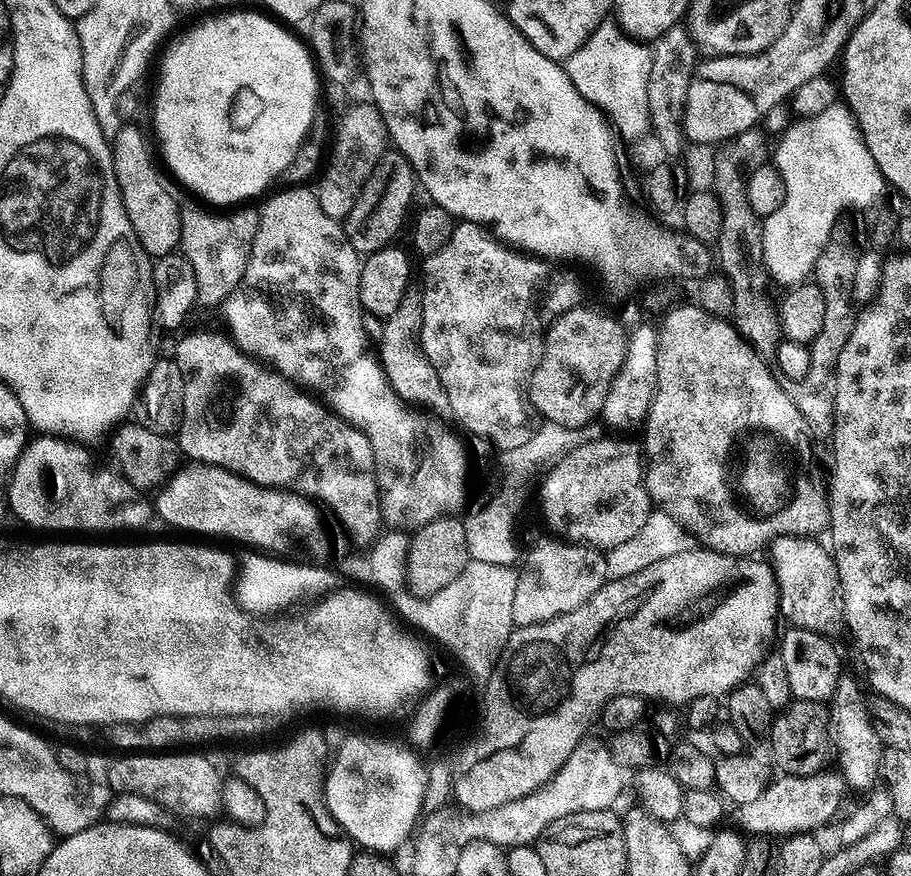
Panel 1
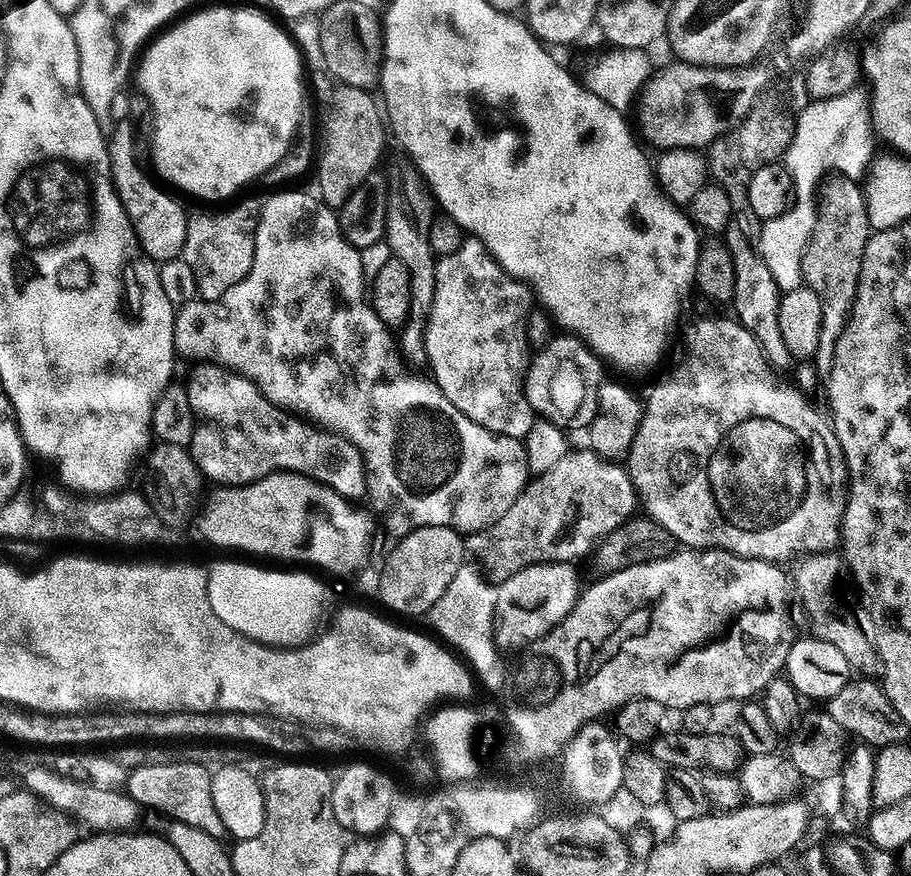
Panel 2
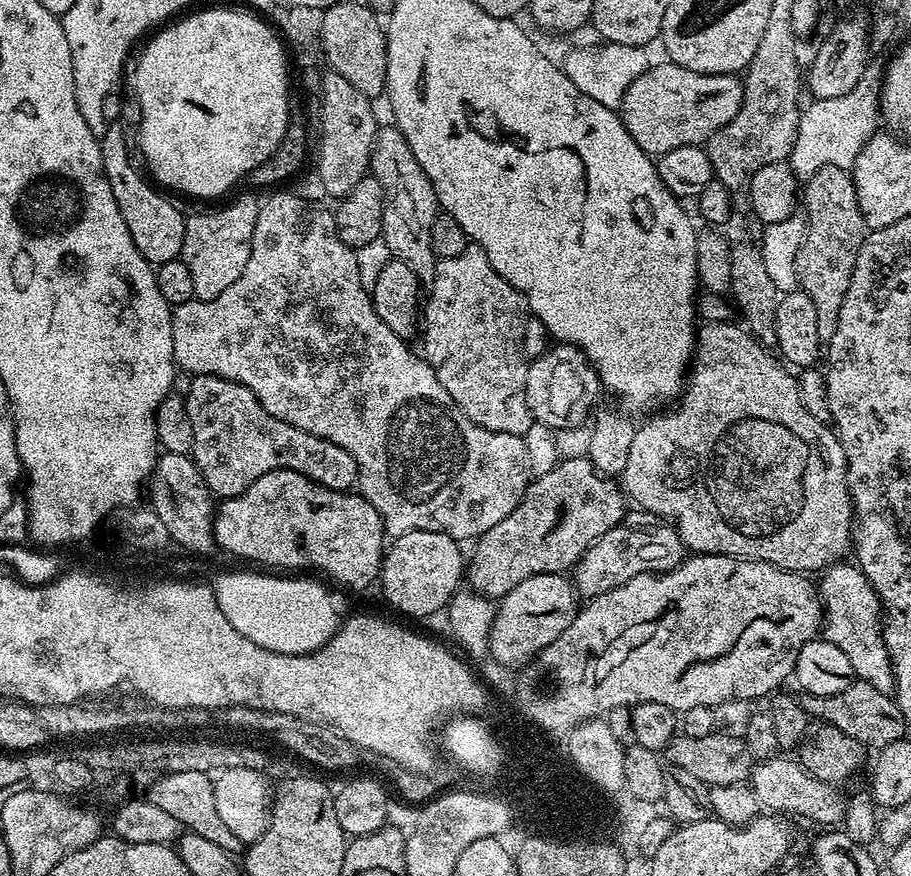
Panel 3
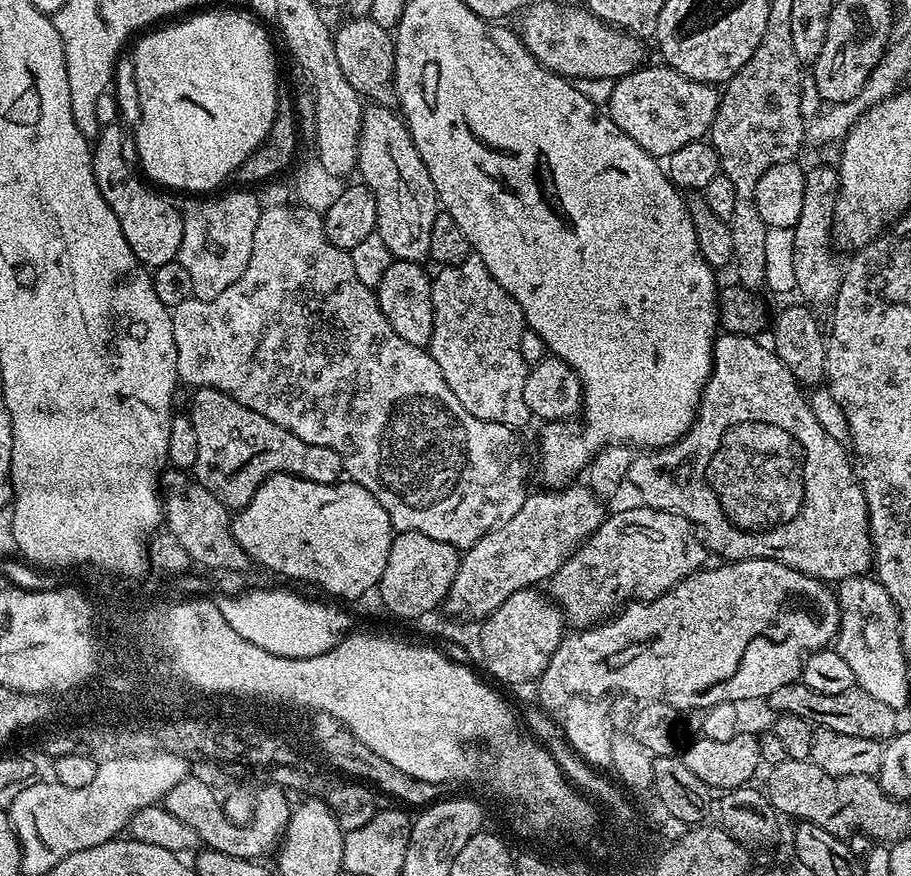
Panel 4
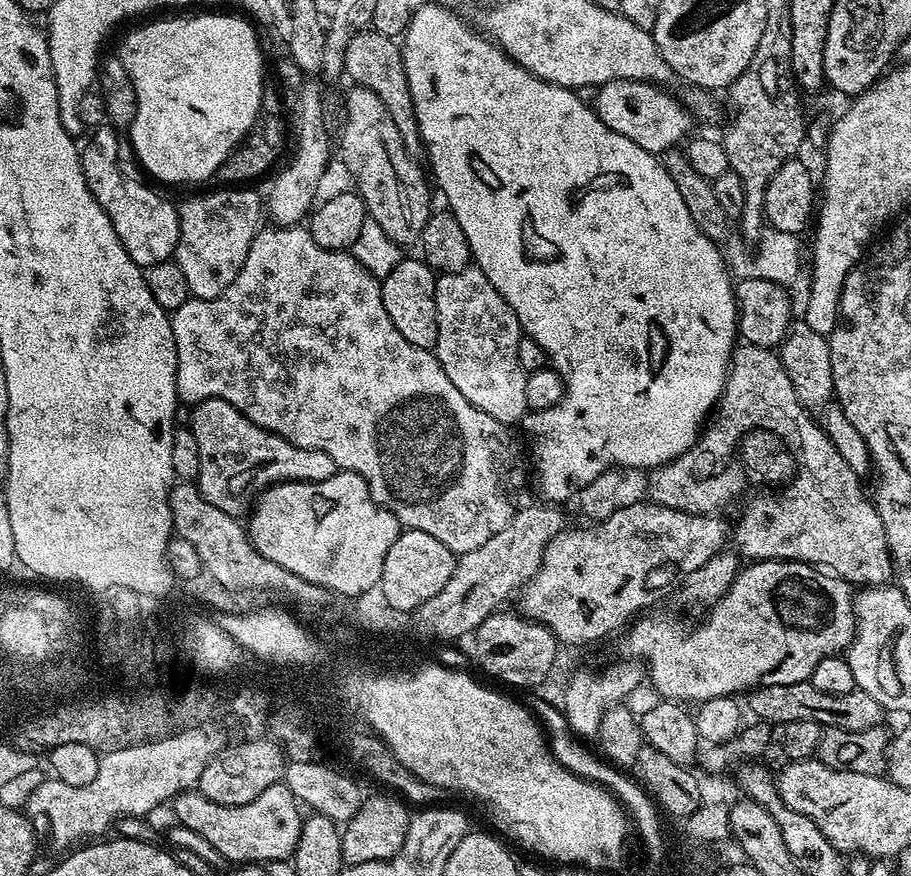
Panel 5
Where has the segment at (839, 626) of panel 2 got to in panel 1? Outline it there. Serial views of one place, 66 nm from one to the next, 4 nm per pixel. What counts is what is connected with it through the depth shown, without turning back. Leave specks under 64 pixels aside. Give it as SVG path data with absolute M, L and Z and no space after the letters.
M780 536L771 543L772 571L776 573L776 584L780 587L780 609L783 615L789 616L791 627L805 628L825 634L831 633L832 624L840 624L844 619L844 592L840 588L838 566L834 562L831 551L819 544L819 539L803 536Z

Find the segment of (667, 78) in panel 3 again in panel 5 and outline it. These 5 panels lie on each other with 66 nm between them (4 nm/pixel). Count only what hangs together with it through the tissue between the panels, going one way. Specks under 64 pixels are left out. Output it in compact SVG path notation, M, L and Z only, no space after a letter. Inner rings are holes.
M615 80L599 85L595 89L594 107L598 118L614 134L630 138L642 150L653 154L663 154L689 135L694 117L679 99L676 100L663 87L642 80ZM685 135L685 136L684 136ZM684 136L684 137L683 137Z

